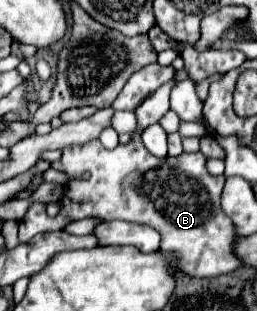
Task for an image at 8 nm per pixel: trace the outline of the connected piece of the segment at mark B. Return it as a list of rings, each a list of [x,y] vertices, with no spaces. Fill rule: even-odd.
[[[175,78],[165,82],[137,106],[137,130],[131,134],[129,144],[119,144],[117,148],[107,150],[99,140],[91,140],[83,146],[63,148],[61,160],[51,162],[55,170],[69,176],[65,194],[59,200],[61,210],[55,218],[49,218],[45,204],[33,204],[19,222],[21,244],[29,242],[35,234],[63,230],[69,222],[83,218],[127,220],[155,228],[161,234],[161,250],[175,256],[171,266],[187,276],[213,278],[229,274],[241,266],[233,254],[233,242],[237,238],[235,228],[219,204],[225,178],[207,172],[205,156],[201,152],[183,152],[177,158],[157,158],[145,150],[141,140],[143,130],[167,114],[169,92],[175,84]],[[85,172],[89,172],[89,178],[83,178]]]

